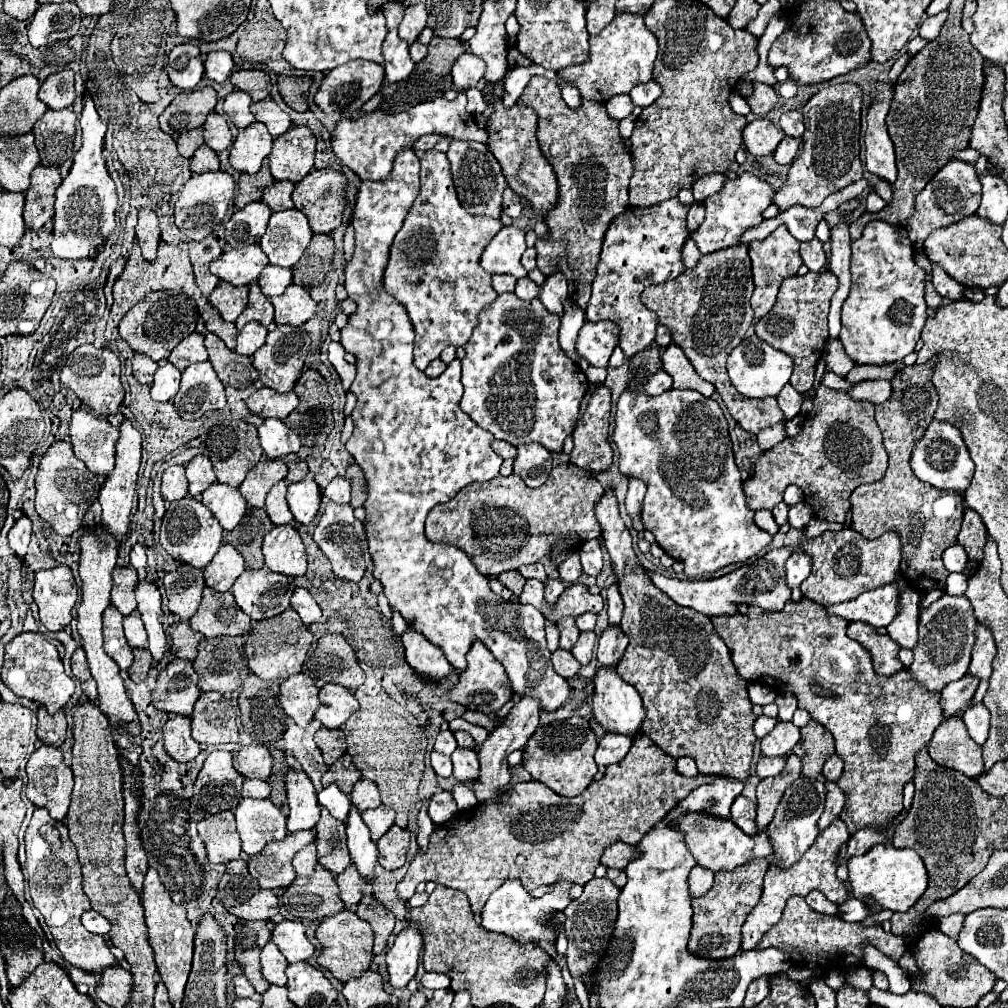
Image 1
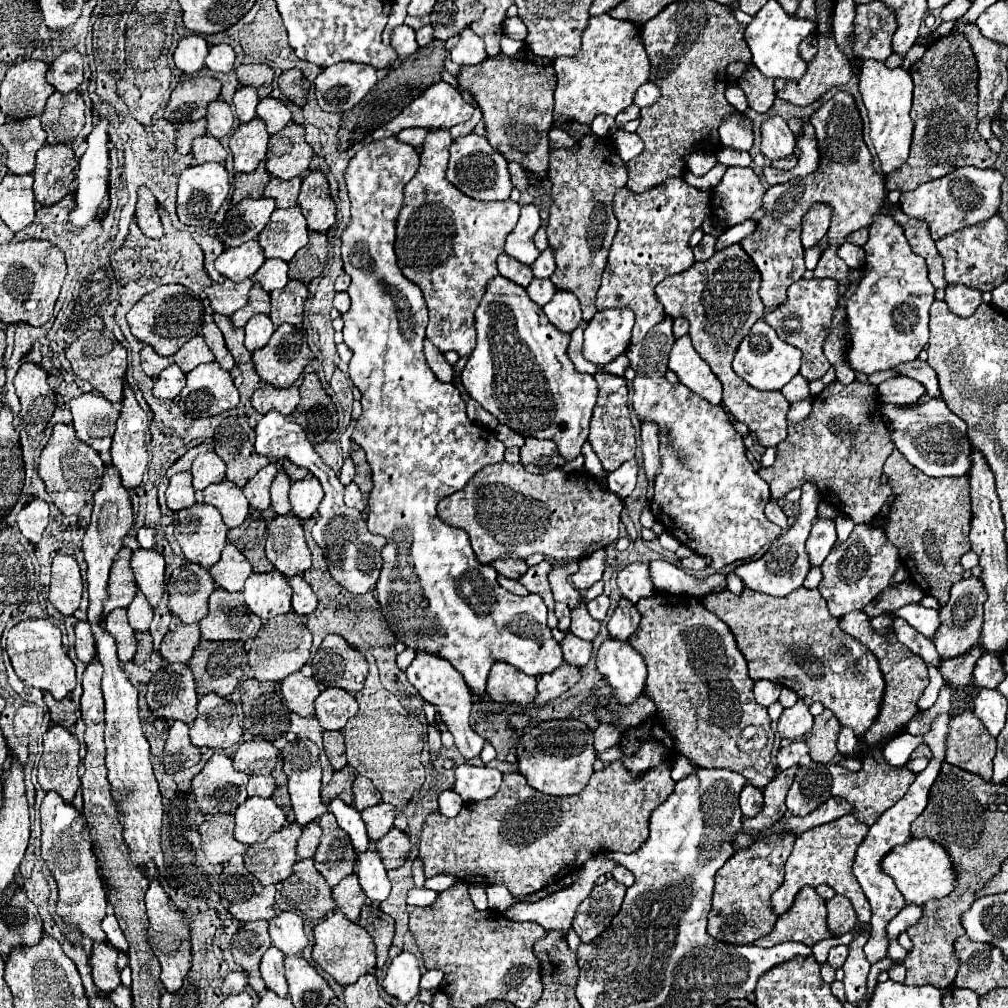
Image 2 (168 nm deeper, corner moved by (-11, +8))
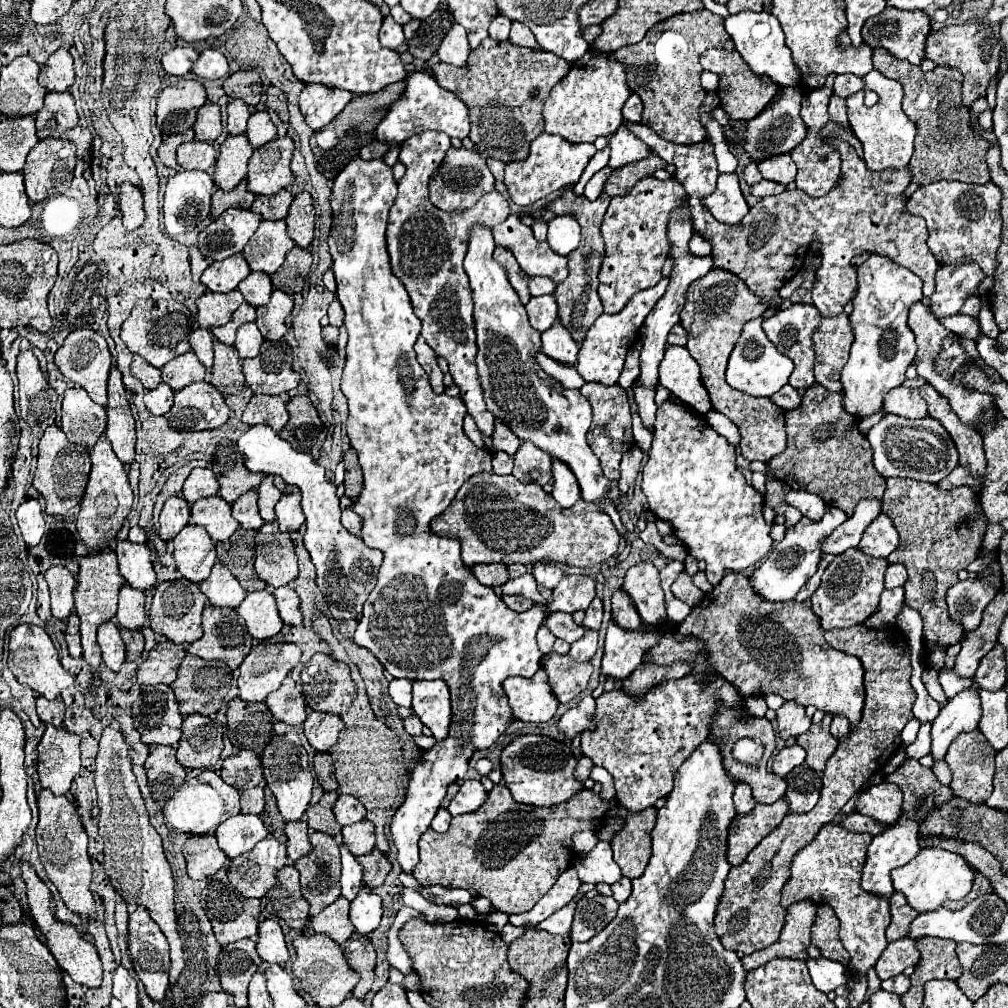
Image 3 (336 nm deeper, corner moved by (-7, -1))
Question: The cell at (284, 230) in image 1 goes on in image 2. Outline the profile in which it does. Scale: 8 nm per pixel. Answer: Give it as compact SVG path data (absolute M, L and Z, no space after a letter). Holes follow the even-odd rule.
M300 206L274 210L266 228L258 236L258 244L266 258L280 258L290 262L292 256L308 244L308 228Z

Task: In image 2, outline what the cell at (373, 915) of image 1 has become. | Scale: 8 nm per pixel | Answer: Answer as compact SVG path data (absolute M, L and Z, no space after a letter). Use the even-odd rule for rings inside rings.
M366 904L362 908L358 924L372 936L376 946L376 968L382 968L388 962L388 948L394 938L394 920L382 914L378 906Z

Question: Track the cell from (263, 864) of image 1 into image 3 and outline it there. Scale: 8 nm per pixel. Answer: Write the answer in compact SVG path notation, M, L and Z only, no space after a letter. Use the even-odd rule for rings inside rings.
M272 835L258 843L252 851L238 855L228 865L230 883L246 897L264 897L278 877L278 869L286 865L286 845Z

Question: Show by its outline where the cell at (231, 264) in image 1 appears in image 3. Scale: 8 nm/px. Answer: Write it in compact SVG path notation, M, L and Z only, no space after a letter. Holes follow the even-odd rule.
M242 253L228 257L226 261L214 261L204 273L202 273L202 283L210 291L218 293L228 293L238 287L240 281L244 281L250 275L250 267Z

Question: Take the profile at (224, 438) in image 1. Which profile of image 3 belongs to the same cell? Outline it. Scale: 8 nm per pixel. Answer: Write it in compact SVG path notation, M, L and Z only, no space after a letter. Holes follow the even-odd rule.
M226 441L214 451L212 471L220 481L218 495L230 503L234 503L248 489L258 487L258 481L264 477L262 473L250 473L242 465L242 453L238 453L234 441Z

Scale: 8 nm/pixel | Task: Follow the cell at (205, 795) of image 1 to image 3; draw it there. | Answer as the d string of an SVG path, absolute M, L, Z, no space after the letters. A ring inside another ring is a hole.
M204 769L198 777L186 781L162 807L164 823L170 829L194 835L194 833L214 833L220 823L224 823L228 817L240 813L240 793L232 785L224 783L222 777L212 771Z

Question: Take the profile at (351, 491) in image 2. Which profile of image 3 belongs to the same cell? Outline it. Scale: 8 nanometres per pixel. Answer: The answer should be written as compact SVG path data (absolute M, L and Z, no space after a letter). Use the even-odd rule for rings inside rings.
M348 507L348 509L342 511L342 525L344 525L350 533L360 535L360 529L362 529L362 517L360 517L358 513L354 513L352 507Z

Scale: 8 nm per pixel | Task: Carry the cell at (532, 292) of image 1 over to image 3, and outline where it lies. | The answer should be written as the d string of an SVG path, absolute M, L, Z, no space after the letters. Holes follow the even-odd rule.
M554 295L530 297L530 301L526 303L530 325L534 325L534 329L538 329L538 331L546 331L558 319L556 309L558 309L558 305L556 305Z

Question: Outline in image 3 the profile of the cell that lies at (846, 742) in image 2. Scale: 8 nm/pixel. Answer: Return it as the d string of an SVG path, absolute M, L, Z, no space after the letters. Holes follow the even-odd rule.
M836 715L834 721L832 721L832 727L830 727L830 733L840 741L840 739L846 739L848 733L850 733L850 723L846 717L840 717Z

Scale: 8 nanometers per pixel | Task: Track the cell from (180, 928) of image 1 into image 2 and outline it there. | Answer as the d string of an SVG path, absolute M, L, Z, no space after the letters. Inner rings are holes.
M158 880L150 882L150 888L146 890L144 902L146 902L146 916L150 922L148 942L150 942L150 948L158 956L158 962L162 966L160 980L168 992L176 992L184 984L184 978L190 970L190 956L192 956L190 954L190 920L186 914L182 914L170 906L170 898Z

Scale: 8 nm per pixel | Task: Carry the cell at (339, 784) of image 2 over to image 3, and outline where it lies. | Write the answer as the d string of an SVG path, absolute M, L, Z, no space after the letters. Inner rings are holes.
M330 791L330 793L324 793L324 797L308 807L306 811L306 819L308 819L308 827L314 829L314 831L324 831L324 833L338 833L340 831L340 825L334 817L334 801L338 799L338 791Z

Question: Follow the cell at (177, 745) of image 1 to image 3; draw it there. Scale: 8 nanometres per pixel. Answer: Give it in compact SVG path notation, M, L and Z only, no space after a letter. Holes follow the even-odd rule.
M170 745L154 747L144 767L146 767L150 791L154 797L160 797L166 791L178 789L186 779L186 767L178 765L176 747L170 747Z

